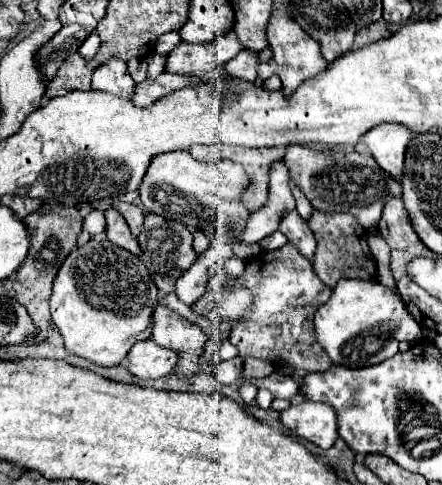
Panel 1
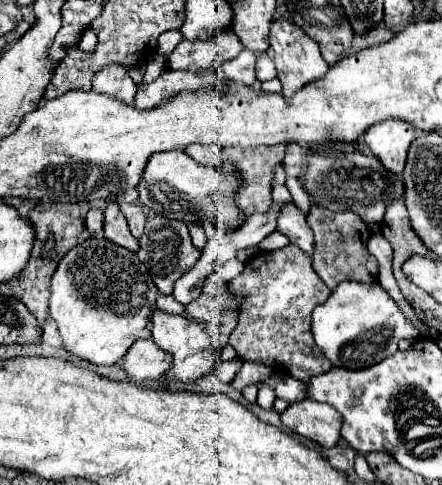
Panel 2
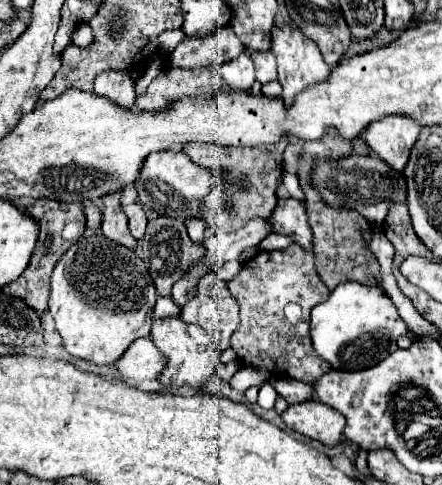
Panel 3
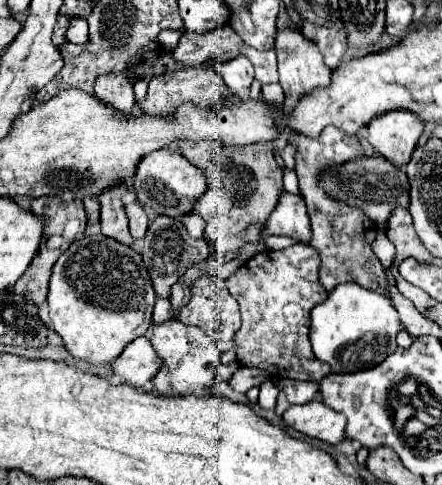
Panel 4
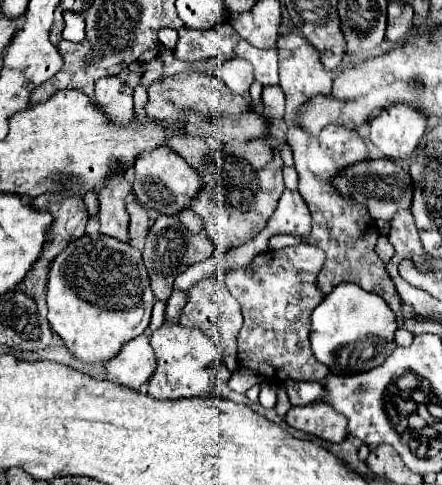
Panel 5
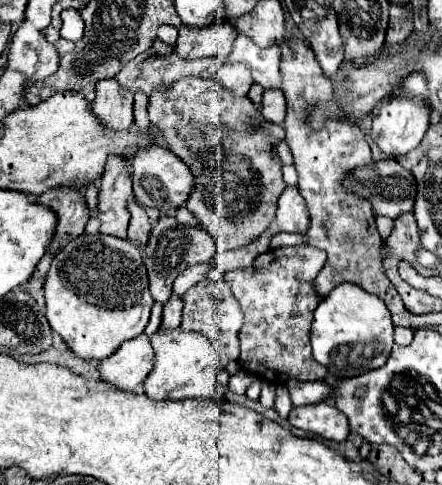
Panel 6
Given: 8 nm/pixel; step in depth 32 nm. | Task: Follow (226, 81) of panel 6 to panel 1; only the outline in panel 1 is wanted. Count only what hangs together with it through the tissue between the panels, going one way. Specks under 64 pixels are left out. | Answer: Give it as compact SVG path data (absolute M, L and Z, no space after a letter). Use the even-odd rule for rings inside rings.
M242 48L236 58L232 58L232 60L226 62L226 72L228 72L230 76L242 78L242 80L246 80L246 82L254 82L256 76L258 76L256 64L258 64L256 52L248 52L246 48Z

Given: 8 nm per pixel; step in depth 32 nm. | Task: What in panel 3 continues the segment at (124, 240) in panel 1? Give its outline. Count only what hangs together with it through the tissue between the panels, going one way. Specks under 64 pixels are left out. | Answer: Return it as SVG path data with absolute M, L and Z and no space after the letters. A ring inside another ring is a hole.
M120 192L108 194L102 198L104 210L102 210L102 232L108 240L126 246L130 250L136 248L136 238L128 230L128 220L120 208Z

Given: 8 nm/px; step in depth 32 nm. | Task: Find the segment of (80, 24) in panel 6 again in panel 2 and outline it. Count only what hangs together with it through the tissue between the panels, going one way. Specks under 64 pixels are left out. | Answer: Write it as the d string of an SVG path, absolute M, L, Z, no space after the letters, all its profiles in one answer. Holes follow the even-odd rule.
M88 29L78 41L78 48L80 50L84 50L84 52L92 52L94 48L96 48L96 44L98 44L98 38L96 38L96 32L93 29Z

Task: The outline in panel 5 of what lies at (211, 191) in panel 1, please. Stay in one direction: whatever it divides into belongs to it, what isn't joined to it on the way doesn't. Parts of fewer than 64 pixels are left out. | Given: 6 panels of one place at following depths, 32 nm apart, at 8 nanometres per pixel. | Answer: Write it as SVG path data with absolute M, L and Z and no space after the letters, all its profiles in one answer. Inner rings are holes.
M160 146L152 152L144 152L138 156L134 164L132 190L136 194L136 200L142 206L154 208L160 214L178 216L182 210L190 206L190 200L198 196L198 192L202 190L202 180L200 180L200 174L182 156L178 156L168 146Z

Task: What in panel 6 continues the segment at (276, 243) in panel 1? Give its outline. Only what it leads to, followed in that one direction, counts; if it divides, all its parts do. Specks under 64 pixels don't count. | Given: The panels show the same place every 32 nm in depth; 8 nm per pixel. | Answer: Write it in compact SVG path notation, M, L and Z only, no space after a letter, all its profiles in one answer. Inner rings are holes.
M276 234L270 240L270 248L276 250L276 248L284 248L284 246L296 246L302 242L304 242L302 234Z

